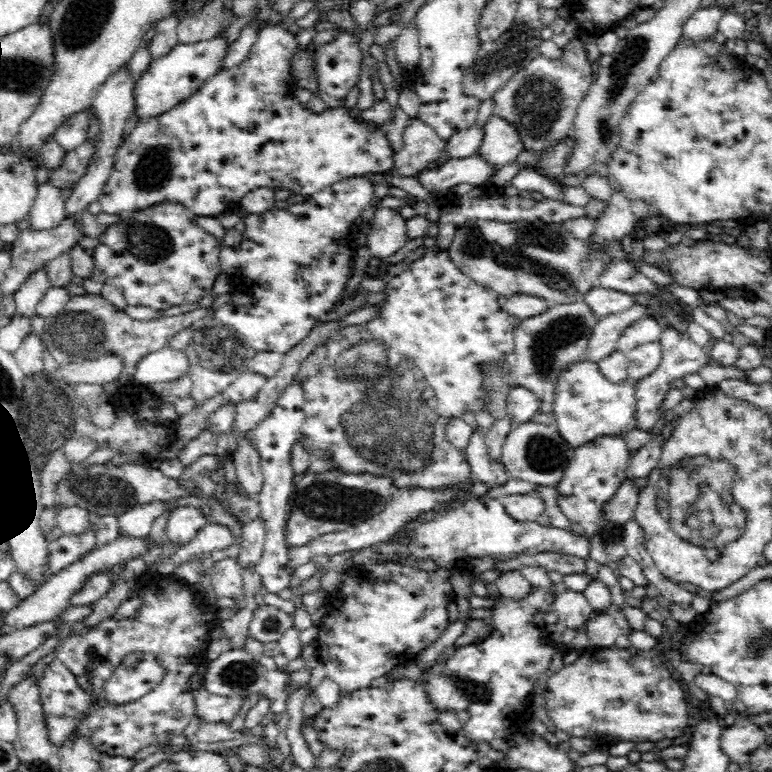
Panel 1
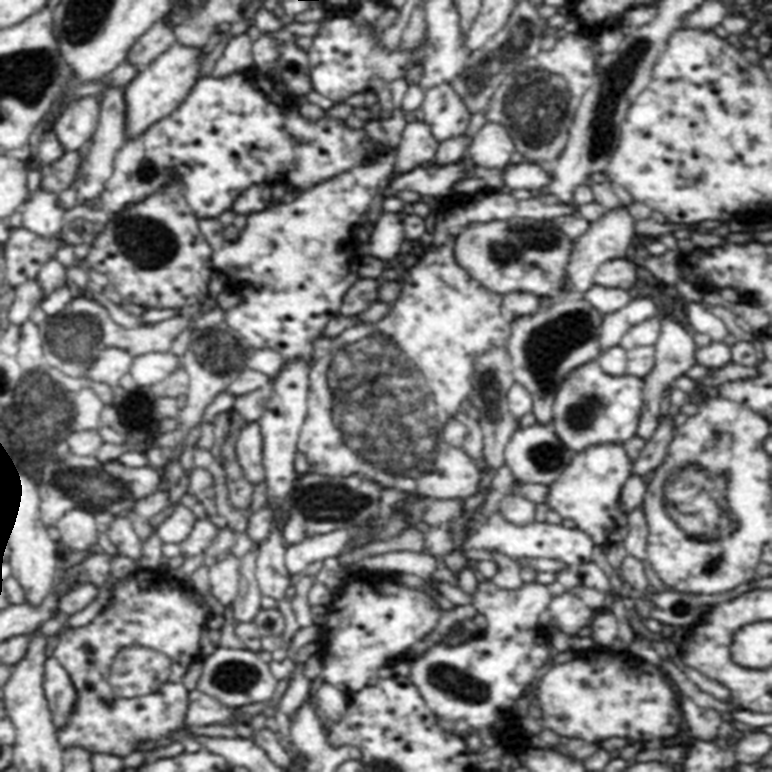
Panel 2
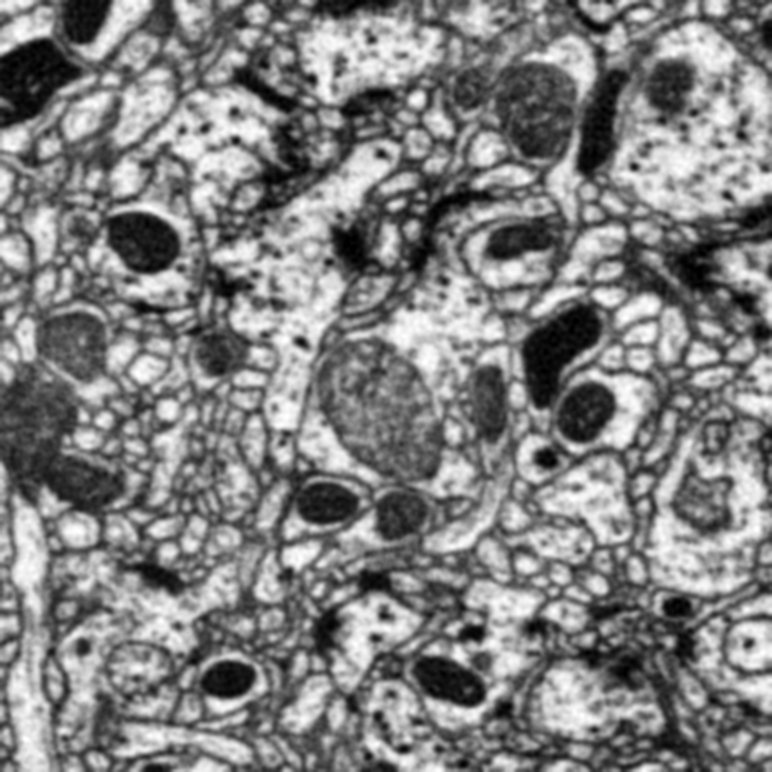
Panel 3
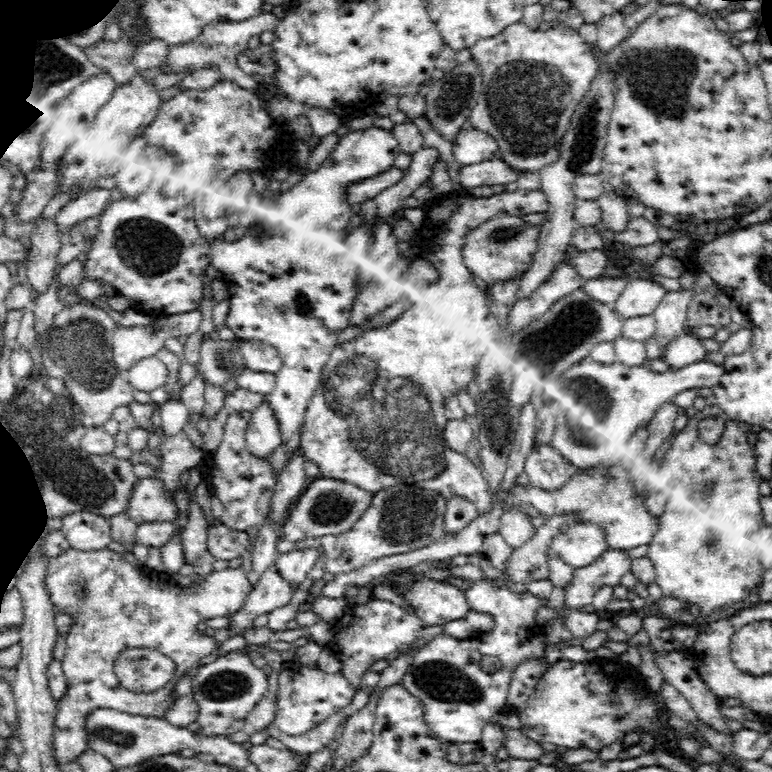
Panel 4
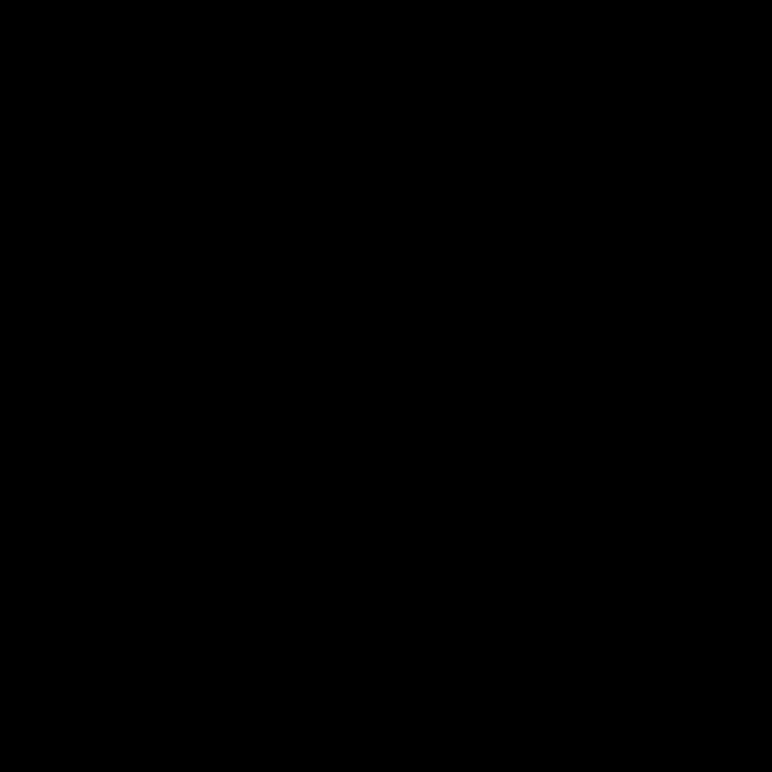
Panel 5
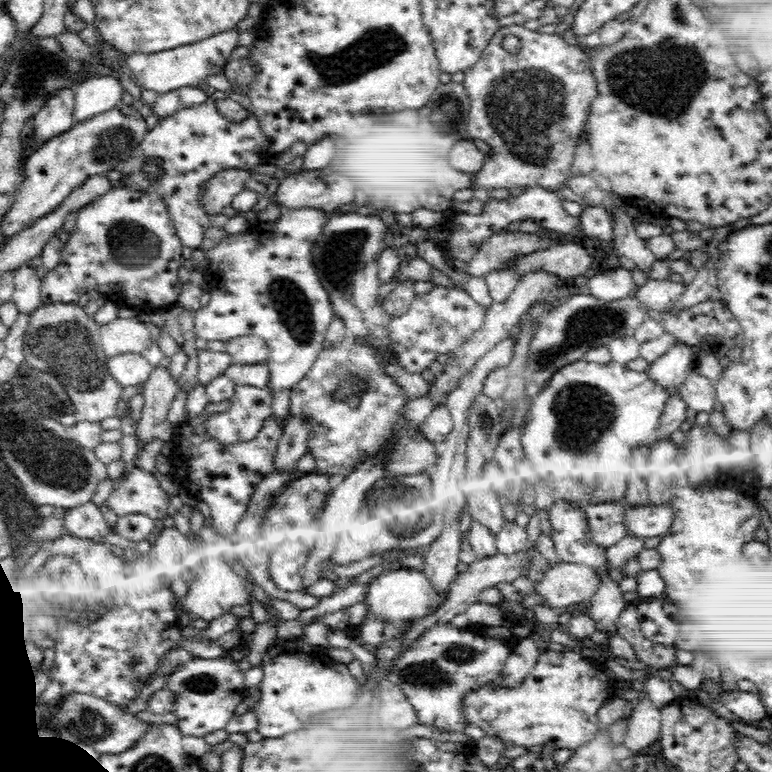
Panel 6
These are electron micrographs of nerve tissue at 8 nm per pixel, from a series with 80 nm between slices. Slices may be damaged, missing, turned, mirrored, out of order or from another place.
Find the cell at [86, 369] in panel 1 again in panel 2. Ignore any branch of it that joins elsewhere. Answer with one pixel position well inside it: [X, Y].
[113, 364]

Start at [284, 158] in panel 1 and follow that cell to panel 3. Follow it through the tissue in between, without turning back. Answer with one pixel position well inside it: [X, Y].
[232, 134]

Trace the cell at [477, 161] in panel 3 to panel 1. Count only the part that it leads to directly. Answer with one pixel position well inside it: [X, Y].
[501, 146]

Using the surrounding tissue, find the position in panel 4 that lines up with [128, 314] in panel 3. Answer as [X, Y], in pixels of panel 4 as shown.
[135, 318]

